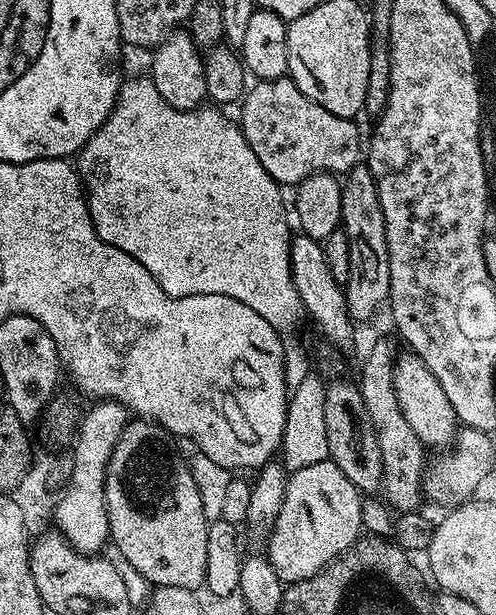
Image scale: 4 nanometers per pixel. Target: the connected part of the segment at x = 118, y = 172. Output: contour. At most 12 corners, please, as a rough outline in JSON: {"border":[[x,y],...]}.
{"border":[[120,86],[74,168],[171,297],[305,320],[282,186],[216,107]]}

